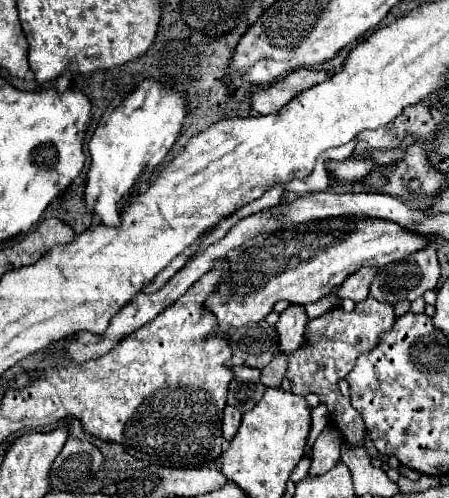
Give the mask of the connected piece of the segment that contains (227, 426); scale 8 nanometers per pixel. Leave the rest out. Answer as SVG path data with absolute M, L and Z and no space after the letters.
M227 405L225 407L225 417L223 417L223 437L227 441L235 437L237 429L239 429L239 423L241 423L241 411L235 409L233 405Z

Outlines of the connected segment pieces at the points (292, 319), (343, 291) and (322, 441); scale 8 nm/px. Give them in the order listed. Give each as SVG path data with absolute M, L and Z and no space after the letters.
M291 305L281 313L281 319L277 323L279 331L279 349L283 353L293 353L299 349L305 337L305 325L307 325L307 313L303 305Z
M361 267L359 271L355 271L355 275L351 275L351 279L345 279L343 285L337 289L339 299L353 299L353 301L363 301L369 295L369 287L371 287L371 279L375 279L377 269L373 267Z
M327 425L323 433L317 437L313 445L313 463L309 469L309 475L321 475L327 473L337 461L339 461L339 449L343 443L343 435L337 425Z

